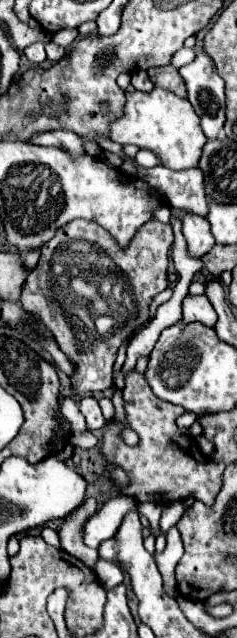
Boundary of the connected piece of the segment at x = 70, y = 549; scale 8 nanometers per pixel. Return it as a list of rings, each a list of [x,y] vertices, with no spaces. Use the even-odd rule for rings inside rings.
[[[86,498],[84,504],[72,512],[66,520],[62,520],[62,528],[60,528],[60,542],[62,542],[62,550],[66,550],[68,554],[76,556],[78,560],[82,560],[88,568],[94,568],[98,552],[84,546],[82,542],[82,526],[86,522],[86,518],[90,518],[98,508],[98,502],[94,498]]]

